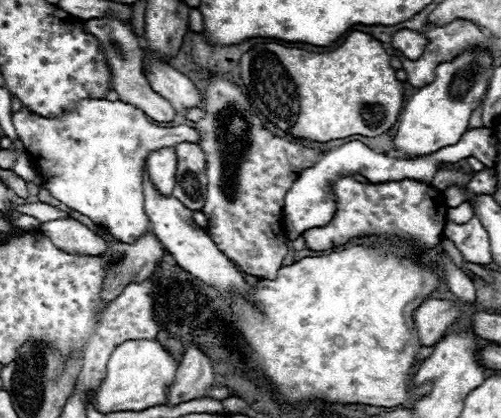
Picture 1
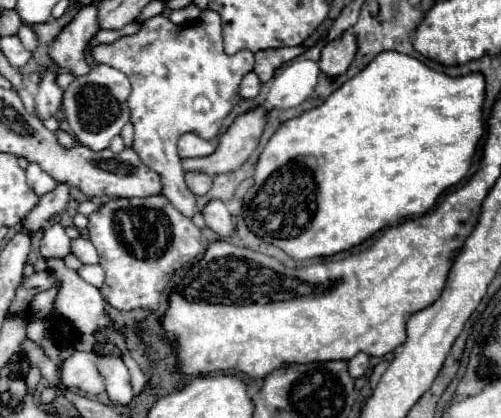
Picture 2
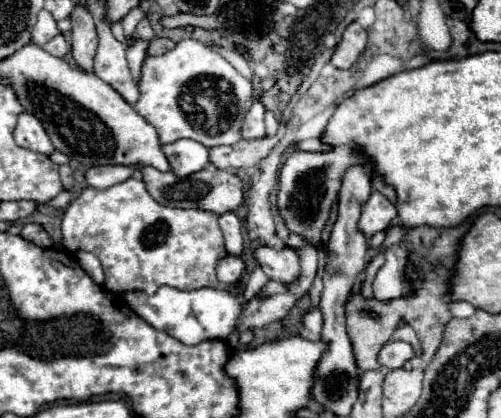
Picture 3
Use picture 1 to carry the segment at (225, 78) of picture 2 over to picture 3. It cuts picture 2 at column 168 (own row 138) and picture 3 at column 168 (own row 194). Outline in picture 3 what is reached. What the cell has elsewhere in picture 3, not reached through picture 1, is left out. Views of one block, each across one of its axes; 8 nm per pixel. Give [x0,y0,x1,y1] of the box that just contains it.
[134,40,254,148]

